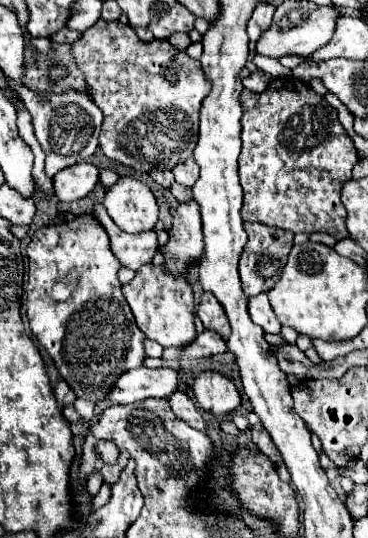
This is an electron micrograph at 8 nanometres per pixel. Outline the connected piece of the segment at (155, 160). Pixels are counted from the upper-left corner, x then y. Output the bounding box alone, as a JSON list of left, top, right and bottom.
[72,18,210,172]

